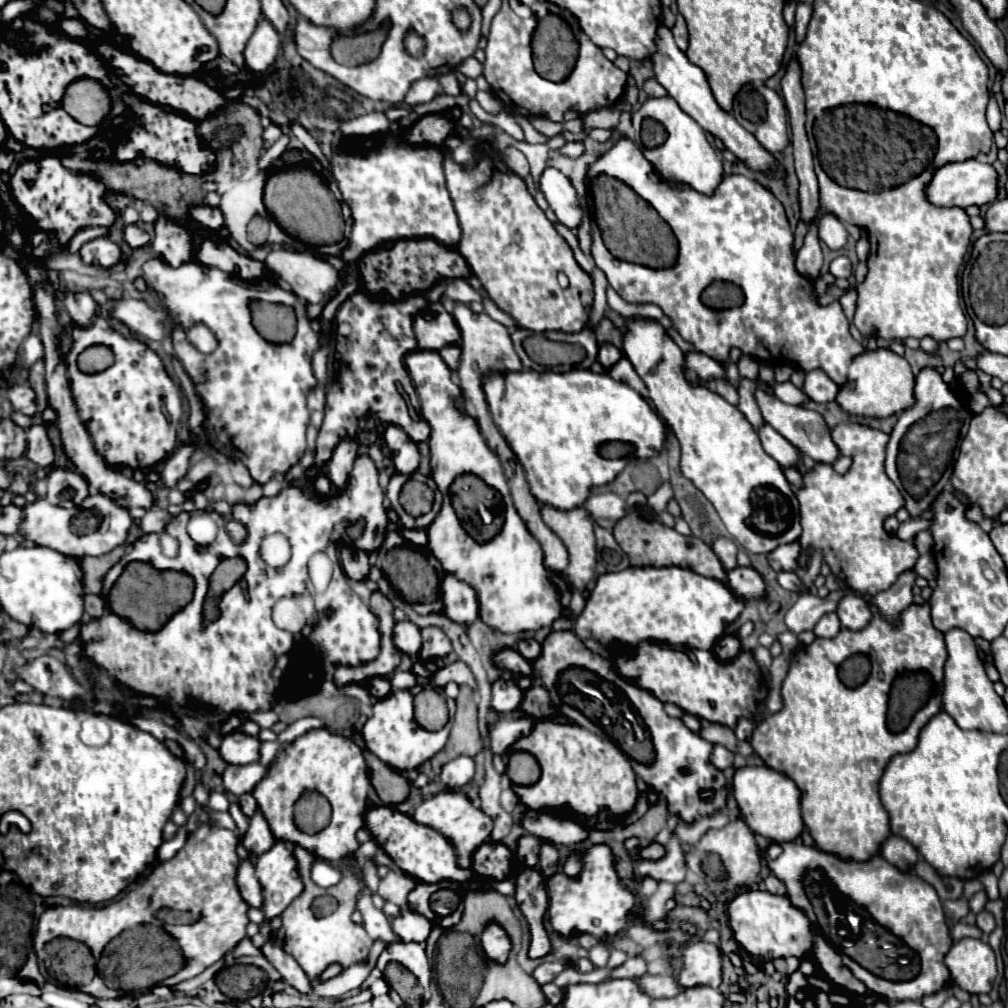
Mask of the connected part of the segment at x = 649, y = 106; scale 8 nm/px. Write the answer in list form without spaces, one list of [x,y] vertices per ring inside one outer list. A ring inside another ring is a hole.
[[[672,97],[648,99],[636,115],[642,115],[640,119],[654,119],[654,121],[662,123],[668,133],[668,139],[660,147],[654,147],[654,149],[642,147],[642,153],[650,161],[654,171],[662,179],[690,185],[694,191],[698,191],[702,195],[712,195],[724,177],[724,169],[722,169],[722,161],[718,159],[716,151],[708,143],[704,129],[690,115],[686,115]]]

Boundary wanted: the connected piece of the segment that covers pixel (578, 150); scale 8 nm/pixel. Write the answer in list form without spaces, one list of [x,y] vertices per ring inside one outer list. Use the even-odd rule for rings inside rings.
[[[581,141],[567,142],[564,147],[558,149],[558,153],[568,157],[578,157],[585,151],[585,146]]]

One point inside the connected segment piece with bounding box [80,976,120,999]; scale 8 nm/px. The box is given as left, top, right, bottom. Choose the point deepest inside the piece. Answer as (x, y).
(97, 989)

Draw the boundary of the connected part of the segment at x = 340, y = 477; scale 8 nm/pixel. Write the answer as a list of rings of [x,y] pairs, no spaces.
[[[342,441],[342,443],[338,443],[338,449],[334,449],[334,455],[326,465],[328,479],[332,481],[334,489],[340,491],[346,487],[346,481],[352,471],[356,455],[358,455],[358,443],[354,443],[354,441]]]

